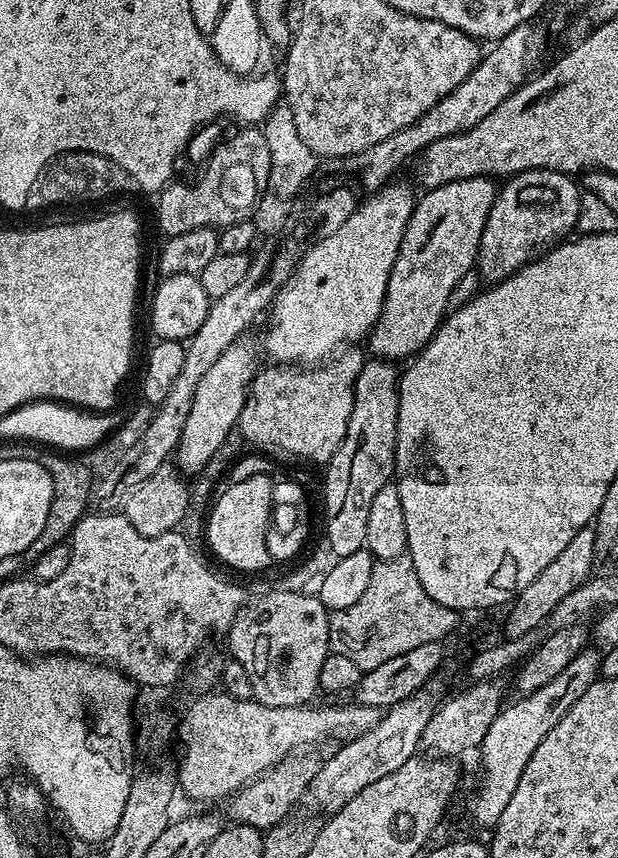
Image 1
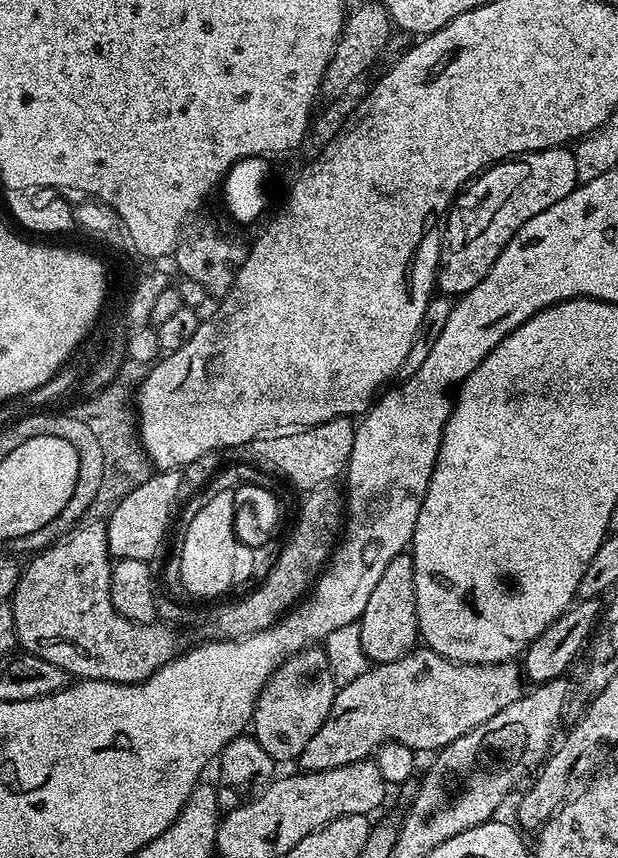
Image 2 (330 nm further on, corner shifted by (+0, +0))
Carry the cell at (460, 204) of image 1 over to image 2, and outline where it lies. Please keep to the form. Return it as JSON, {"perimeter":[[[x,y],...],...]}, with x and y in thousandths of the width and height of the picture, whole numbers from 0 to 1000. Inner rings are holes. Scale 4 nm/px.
{"perimeter":[[[913,170],[824,184],[801,192],[782,207],[759,213],[722,248],[712,308],[706,312],[706,336],[733,347],[767,338],[767,333],[793,319],[793,310],[799,310],[806,296],[812,296],[841,265],[858,259],[864,249],[890,245],[896,235],[909,235],[916,226],[930,221],[934,213],[930,179]]]}

